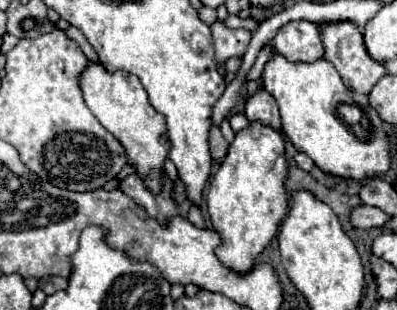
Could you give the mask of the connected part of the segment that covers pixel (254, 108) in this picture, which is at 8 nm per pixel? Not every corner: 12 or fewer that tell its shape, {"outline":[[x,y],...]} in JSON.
{"outline":[[257,89],[245,103],[249,121],[259,121],[279,133],[275,99]]}

